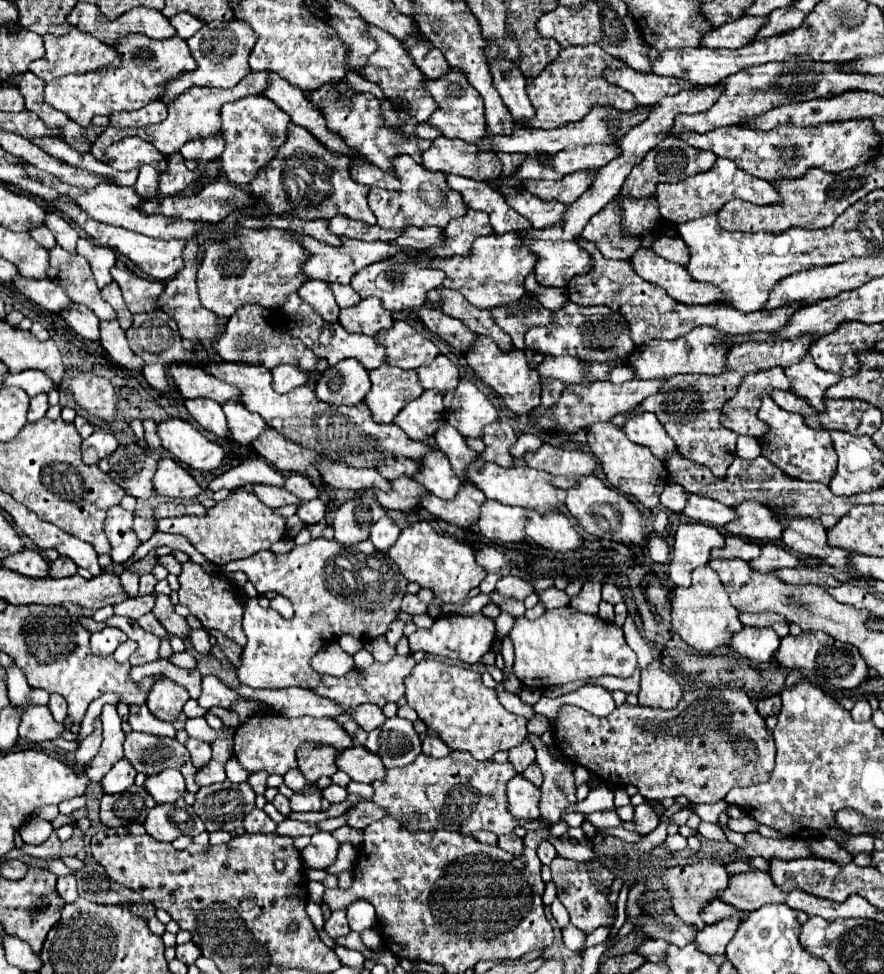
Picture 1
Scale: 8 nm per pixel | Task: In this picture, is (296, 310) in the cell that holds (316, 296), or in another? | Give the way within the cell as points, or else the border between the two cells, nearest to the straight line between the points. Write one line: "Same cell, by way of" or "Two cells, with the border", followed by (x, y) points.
Two cells, with the border (296, 293), (299, 295), (299, 298), (303, 299), (303, 302), (309, 303), (311, 308), (323, 317), (323, 322), (339, 322)

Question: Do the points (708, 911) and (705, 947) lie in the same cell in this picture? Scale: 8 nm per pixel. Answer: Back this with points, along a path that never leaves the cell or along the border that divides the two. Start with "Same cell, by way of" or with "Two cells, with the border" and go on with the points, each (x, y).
Two cells, with the border (705, 924), (711, 925), (714, 923), (718, 923), (718, 921), (721, 921), (722, 919), (727, 919), (731, 916), (739, 917), (741, 920)

